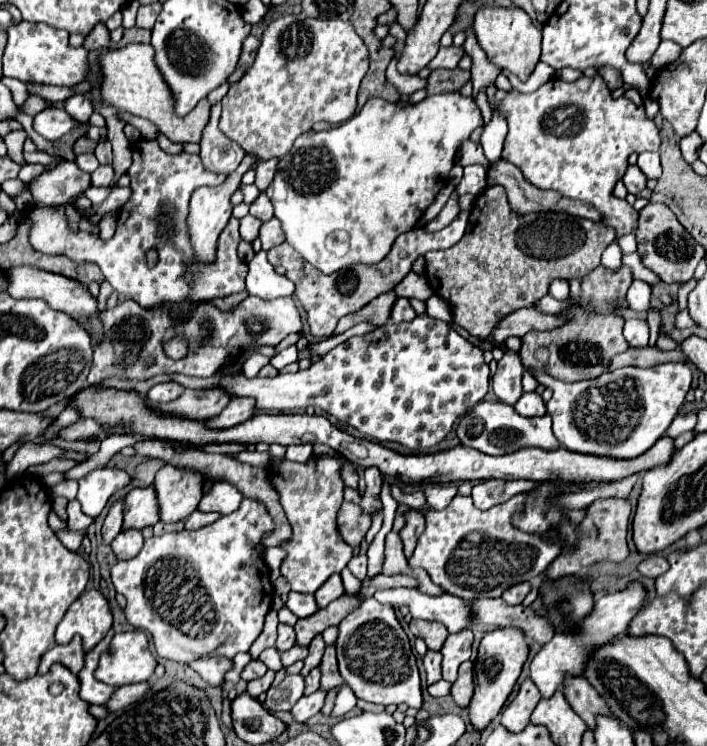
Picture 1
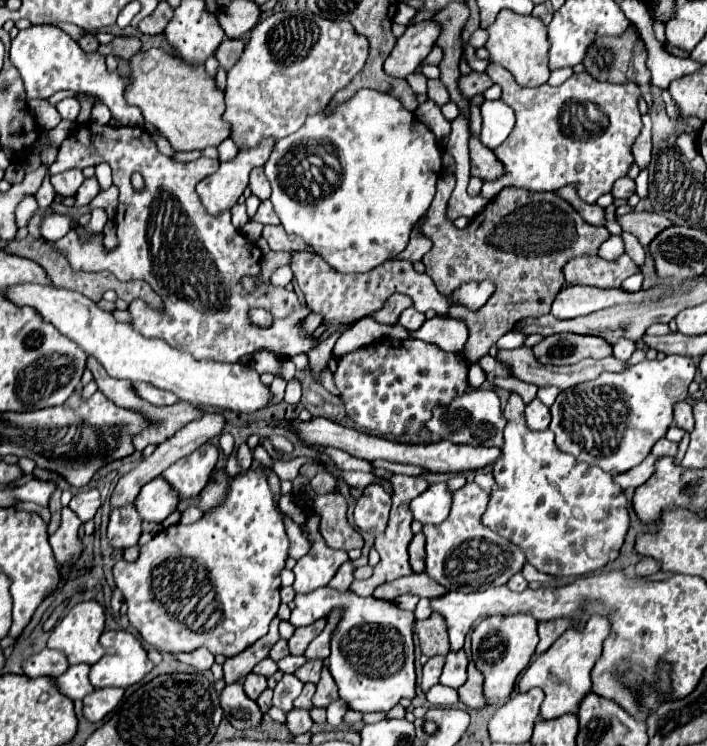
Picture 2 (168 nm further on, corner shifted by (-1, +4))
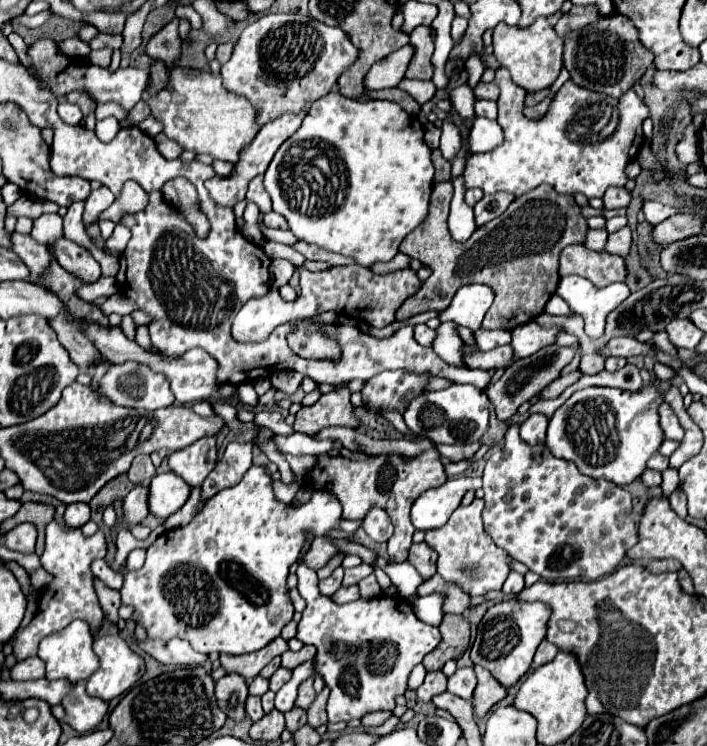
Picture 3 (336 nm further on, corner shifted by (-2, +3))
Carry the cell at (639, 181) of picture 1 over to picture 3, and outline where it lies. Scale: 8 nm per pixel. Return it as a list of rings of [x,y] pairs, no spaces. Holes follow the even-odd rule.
[[[609,187],[607,193],[603,195],[603,201],[605,201],[605,209],[625,207],[631,203],[631,191],[625,187]]]

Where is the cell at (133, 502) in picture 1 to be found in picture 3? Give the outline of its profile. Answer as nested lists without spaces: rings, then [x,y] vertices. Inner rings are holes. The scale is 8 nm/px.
[[[173,471],[159,473],[151,479],[149,485],[149,495],[147,495],[147,505],[151,515],[159,519],[167,519],[175,511],[179,511],[187,497],[189,497],[191,487],[181,481],[179,475],[173,475]]]

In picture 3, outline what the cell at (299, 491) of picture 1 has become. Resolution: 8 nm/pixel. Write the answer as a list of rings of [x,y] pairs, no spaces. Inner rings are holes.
[[[337,567],[327,579],[321,579],[319,581],[319,591],[323,595],[329,595],[331,597],[341,587],[341,579],[343,579],[343,567]]]

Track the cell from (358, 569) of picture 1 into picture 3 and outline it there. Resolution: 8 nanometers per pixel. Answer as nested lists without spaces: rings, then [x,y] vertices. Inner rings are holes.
[[[369,575],[369,577],[361,579],[359,589],[361,589],[361,597],[363,599],[373,599],[373,597],[379,597],[381,595],[381,587],[379,587],[375,575]]]

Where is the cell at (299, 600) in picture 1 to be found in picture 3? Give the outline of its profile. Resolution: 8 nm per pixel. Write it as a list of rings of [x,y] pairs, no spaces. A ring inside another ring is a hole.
[[[303,563],[297,569],[299,593],[307,601],[303,617],[297,627],[297,639],[317,647],[317,673],[323,675],[325,683],[331,687],[327,701],[329,723],[361,719],[367,713],[395,709],[395,697],[407,691],[407,679],[411,669],[423,661],[423,657],[437,647],[441,641],[439,629],[419,621],[413,613],[413,607],[403,597],[375,597],[375,599],[357,599],[351,603],[337,605],[331,597],[325,597],[317,589],[317,573]]]

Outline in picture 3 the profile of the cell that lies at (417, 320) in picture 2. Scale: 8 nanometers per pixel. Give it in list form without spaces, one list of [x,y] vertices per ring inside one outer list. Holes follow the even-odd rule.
[[[425,323],[415,325],[415,327],[413,327],[413,333],[415,333],[415,341],[417,341],[419,345],[425,345],[425,347],[429,347],[431,341],[433,341],[433,337],[435,337],[435,331],[429,329]]]

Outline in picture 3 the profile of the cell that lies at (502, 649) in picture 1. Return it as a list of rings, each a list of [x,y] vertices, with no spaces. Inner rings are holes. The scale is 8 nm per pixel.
[[[501,601],[493,605],[491,609],[487,609],[485,617],[477,627],[477,637],[471,647],[471,661],[489,669],[495,675],[495,679],[509,689],[529,671],[537,645],[545,639],[549,613],[549,607],[541,601]]]

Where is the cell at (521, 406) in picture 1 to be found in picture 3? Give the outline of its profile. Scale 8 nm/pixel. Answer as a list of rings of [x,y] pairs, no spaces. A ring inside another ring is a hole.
[[[531,413],[523,425],[521,425],[521,439],[529,445],[537,445],[545,441],[545,431],[547,431],[547,415],[543,413]]]

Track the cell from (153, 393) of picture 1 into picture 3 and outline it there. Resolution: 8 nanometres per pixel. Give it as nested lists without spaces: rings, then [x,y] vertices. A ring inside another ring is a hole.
[[[125,361],[121,365],[111,365],[109,371],[105,373],[105,377],[99,383],[99,389],[103,395],[107,395],[115,405],[123,405],[123,407],[141,407],[147,411],[157,411],[161,407],[171,407],[175,403],[173,399],[173,391],[167,383],[167,379],[163,375],[157,375],[153,371],[149,371],[149,367],[133,363],[133,361]]]

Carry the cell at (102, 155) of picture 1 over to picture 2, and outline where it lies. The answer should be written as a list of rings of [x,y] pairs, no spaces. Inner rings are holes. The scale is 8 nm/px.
[[[96,166],[96,178],[98,178],[98,184],[100,184],[100,192],[108,190],[112,186],[110,166]]]

